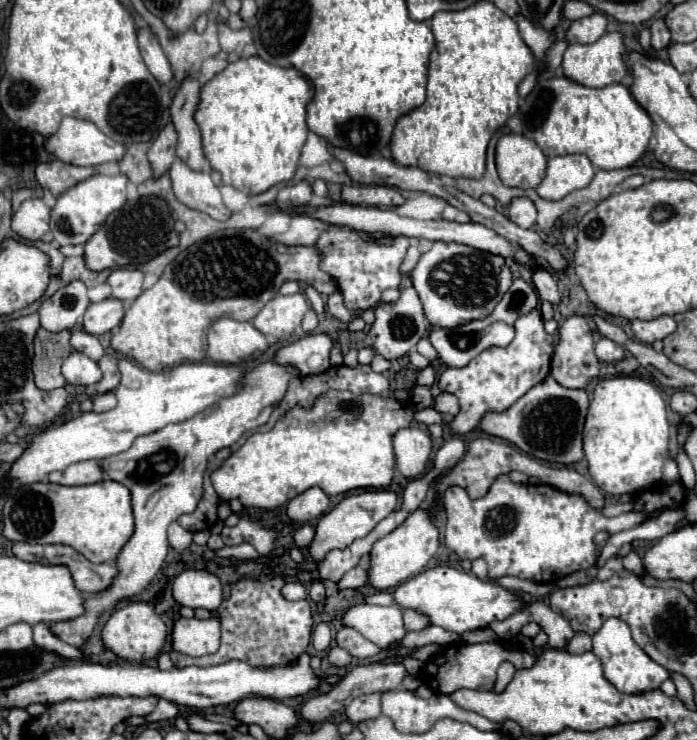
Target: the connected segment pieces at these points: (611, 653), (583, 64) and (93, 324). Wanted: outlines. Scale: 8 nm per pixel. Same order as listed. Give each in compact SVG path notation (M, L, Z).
M608 618L604 626L592 636L594 640L594 654L600 658L602 668L604 668L604 678L612 682L620 692L626 694L638 694L644 690L656 690L666 678L668 670L656 664L634 640L630 634L630 628L624 620L620 618Z
M606 32L598 42L592 44L570 44L564 52L562 68L568 78L580 82L582 86L608 86L614 82L622 82L630 74L630 66L624 60L628 48L624 44L624 36L620 32Z
M106 298L102 302L90 304L84 314L84 330L96 336L106 334L122 324L124 312L126 308L118 298Z

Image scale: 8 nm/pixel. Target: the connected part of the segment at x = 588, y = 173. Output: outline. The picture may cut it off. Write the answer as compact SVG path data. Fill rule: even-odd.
M584 154L556 156L548 160L548 170L536 192L550 202L562 200L566 194L586 188L594 178L594 166Z

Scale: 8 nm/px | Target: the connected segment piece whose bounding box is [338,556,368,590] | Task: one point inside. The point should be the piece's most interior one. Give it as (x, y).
(356, 578)

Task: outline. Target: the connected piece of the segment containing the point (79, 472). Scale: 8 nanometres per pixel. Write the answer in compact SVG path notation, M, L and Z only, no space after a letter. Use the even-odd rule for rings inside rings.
M84 460L68 466L66 470L52 472L48 476L50 482L54 484L64 484L64 486L78 486L78 484L96 484L104 480L104 470L100 460Z

